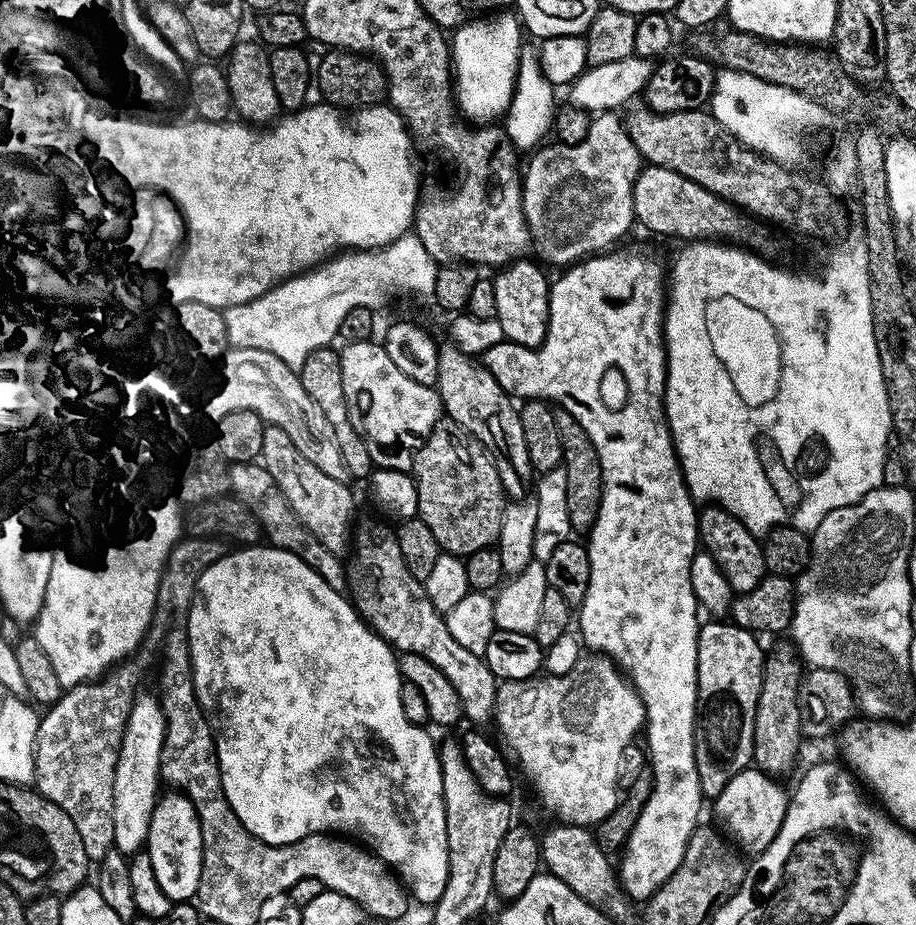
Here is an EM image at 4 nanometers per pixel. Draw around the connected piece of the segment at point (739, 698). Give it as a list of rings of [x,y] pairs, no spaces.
[[[712,622],[696,633],[698,674],[696,675],[696,725],[694,762],[700,794],[715,798],[726,784],[752,764],[754,710],[764,681],[766,652],[760,649],[757,633],[731,622]]]

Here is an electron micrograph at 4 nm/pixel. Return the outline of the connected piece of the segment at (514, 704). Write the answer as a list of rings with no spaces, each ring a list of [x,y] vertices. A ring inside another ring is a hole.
[[[584,654],[570,674],[503,681],[496,690],[495,724],[502,744],[504,739],[503,747],[516,755],[537,798],[556,815],[555,819],[562,824],[595,826],[620,805],[622,792],[616,789],[620,784],[620,763],[636,731],[645,727],[644,704],[628,677],[607,656]]]

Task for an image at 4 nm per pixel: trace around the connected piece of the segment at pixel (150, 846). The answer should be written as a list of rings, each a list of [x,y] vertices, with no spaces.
[[[183,794],[161,795],[150,822],[146,851],[154,866],[154,878],[166,893],[166,898],[174,902],[188,902],[200,891],[202,878],[202,830],[196,813],[196,805]]]

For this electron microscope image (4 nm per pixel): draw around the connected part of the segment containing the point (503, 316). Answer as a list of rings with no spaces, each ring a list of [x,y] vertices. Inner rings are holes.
[[[528,259],[513,260],[511,264],[495,273],[492,280],[494,299],[498,301],[495,320],[502,326],[505,341],[521,344],[524,348],[537,348],[548,333],[550,280],[544,277],[545,269],[535,259]]]

